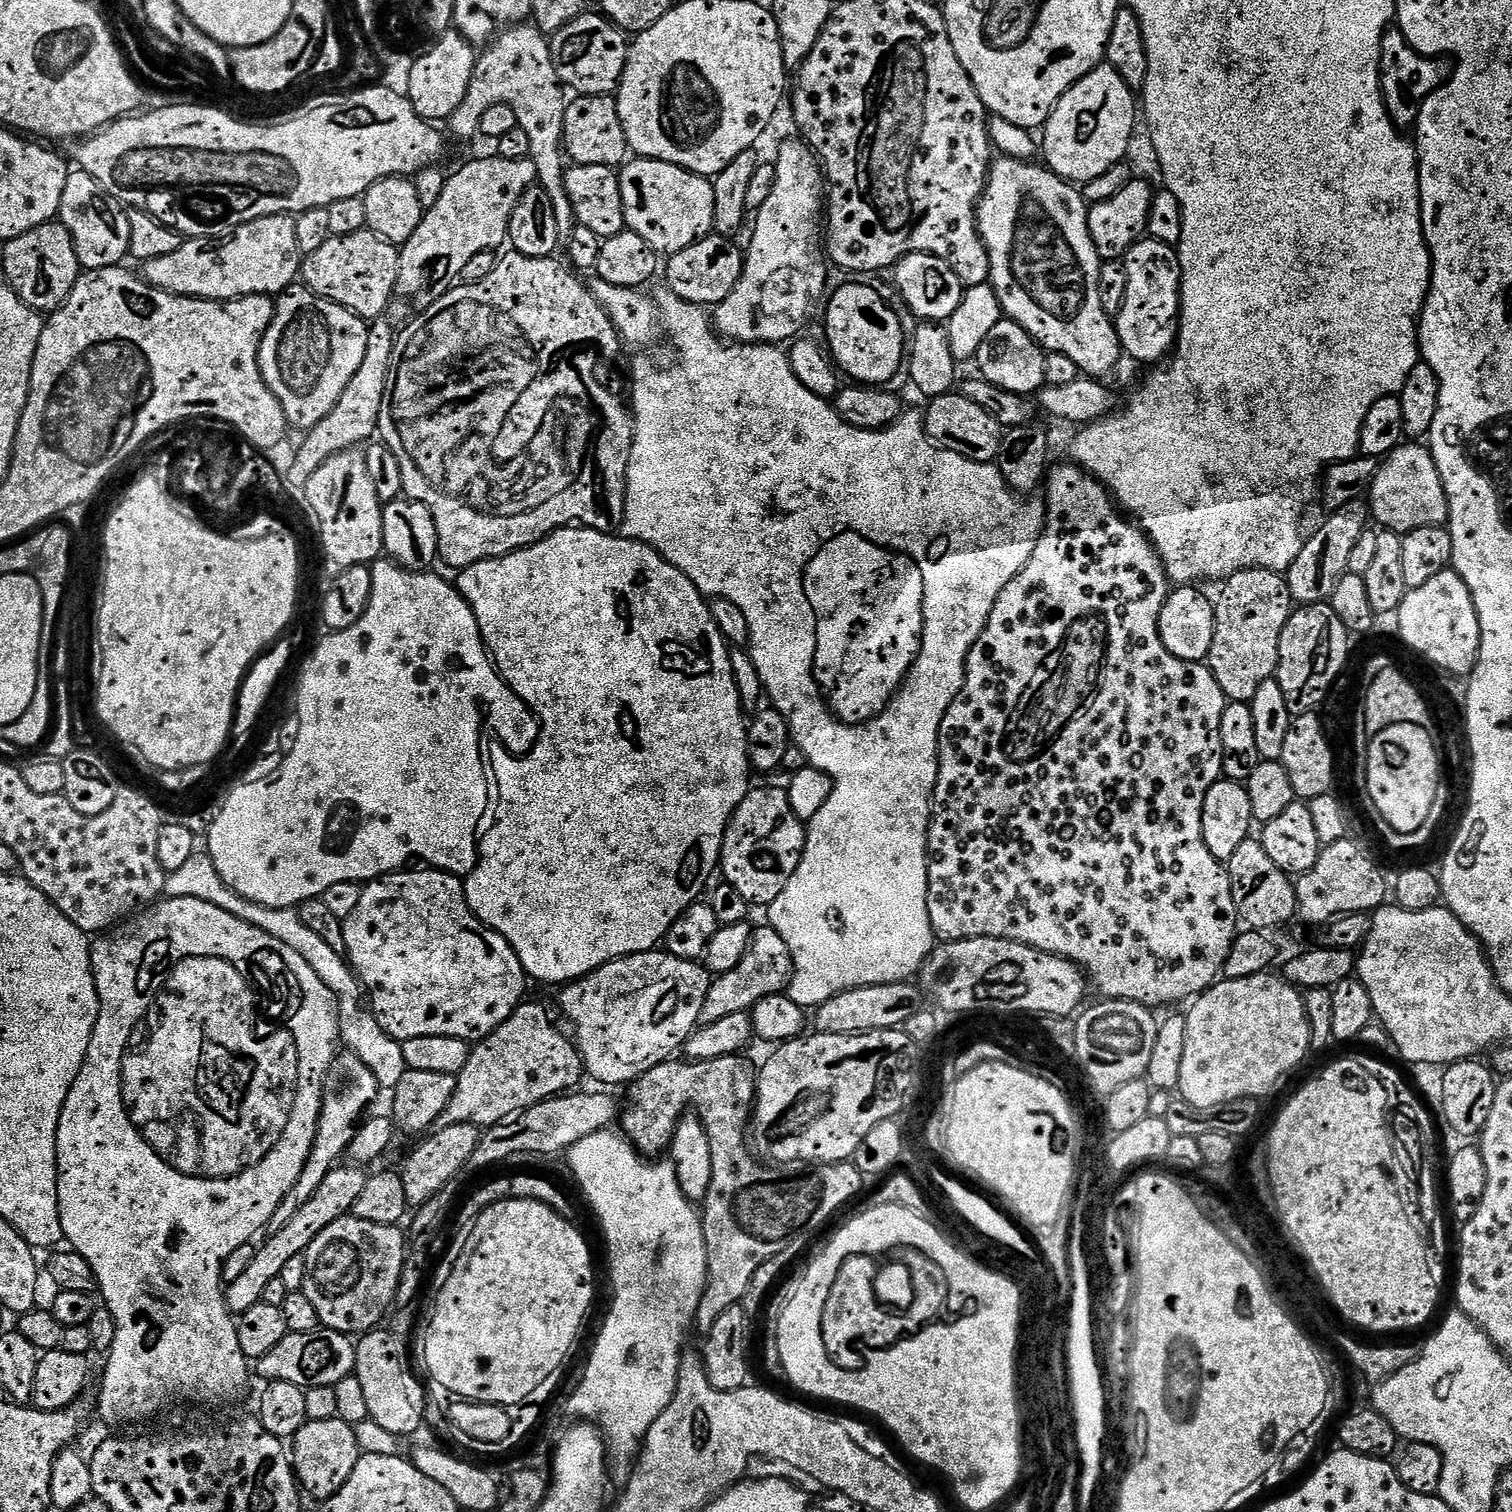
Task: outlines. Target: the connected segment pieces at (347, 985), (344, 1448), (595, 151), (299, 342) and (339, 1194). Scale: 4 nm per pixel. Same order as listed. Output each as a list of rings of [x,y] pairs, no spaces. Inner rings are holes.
[[[197,850],[179,870],[167,873],[164,877],[163,895],[169,900],[198,898],[202,902],[210,902],[210,906],[218,906],[218,910],[226,910],[226,914],[234,914],[234,918],[238,918],[258,930],[266,930],[266,934],[270,934],[270,938],[278,938],[278,942],[286,942],[286,946],[290,946],[290,950],[302,954],[302,958],[306,958],[306,963],[316,971],[318,978],[322,978],[325,987],[332,994],[361,991],[362,985],[356,979],[356,974],[352,971],[347,959],[338,950],[333,950],[326,942],[326,938],[322,938],[322,934],[309,930],[302,922],[296,908],[267,908],[242,898],[242,894],[238,894],[226,886],[226,882],[218,874],[207,851]]]
[[[339,1418],[326,1422],[309,1420],[298,1430],[290,1444],[290,1459],[299,1487],[305,1497],[313,1496],[316,1502],[329,1500],[354,1474],[354,1466],[362,1455],[357,1429]]]
[[[577,95],[567,101],[564,110],[563,151],[572,164],[582,166],[606,166],[619,169],[629,159],[630,149],[626,130],[622,130],[622,118],[618,118],[615,95]]]
[[[303,286],[289,288],[276,300],[276,313],[260,343],[260,373],[274,398],[282,402],[293,429],[318,426],[334,410],[342,390],[362,366],[368,329],[361,316]]]
[[[337,1166],[330,1170],[330,1174],[326,1174],[322,1186],[314,1190],[314,1198],[310,1198],[310,1202],[306,1202],[306,1206],[302,1206],[302,1210],[298,1210],[298,1214],[294,1214],[294,1218],[290,1218],[286,1226],[282,1226],[282,1230],[278,1230],[263,1245],[257,1247],[254,1262],[246,1266],[246,1270],[233,1284],[227,1285],[226,1299],[229,1313],[239,1314],[250,1310],[250,1306],[261,1303],[266,1294],[266,1286],[269,1282],[279,1280],[286,1262],[290,1262],[290,1258],[295,1256],[303,1256],[310,1242],[314,1242],[314,1238],[318,1238],[318,1234],[322,1234],[326,1226],[338,1222],[351,1213],[354,1202],[358,1200],[358,1194],[362,1194],[362,1186],[366,1186],[368,1176],[363,1167],[344,1167]]]

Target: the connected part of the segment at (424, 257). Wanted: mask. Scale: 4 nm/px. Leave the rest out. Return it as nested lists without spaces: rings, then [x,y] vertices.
[[[489,154],[485,160],[472,160],[469,164],[462,165],[453,176],[449,175],[442,186],[442,194],[438,194],[438,202],[427,205],[418,230],[410,234],[405,244],[399,245],[396,292],[420,304],[416,306],[433,304],[440,296],[445,296],[463,277],[474,254],[499,249],[499,244],[508,240],[514,206],[518,206],[522,194],[526,194],[526,190],[536,183],[536,163],[533,160],[511,160],[495,154]]]

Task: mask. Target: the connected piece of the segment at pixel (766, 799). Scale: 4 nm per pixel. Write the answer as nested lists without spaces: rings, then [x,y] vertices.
[[[753,787],[749,791],[748,797],[737,806],[735,814],[732,815],[732,821],[729,822],[728,828],[724,832],[719,871],[721,873],[724,871],[723,879],[730,886],[734,886],[734,890],[738,890],[738,894],[742,894],[742,898],[746,898],[746,902],[750,906],[772,904],[774,898],[778,898],[778,894],[782,894],[782,890],[786,890],[786,882],[790,882],[794,870],[798,870],[798,862],[804,853],[805,835],[805,821],[798,819],[794,810],[790,810],[790,798],[783,787]]]

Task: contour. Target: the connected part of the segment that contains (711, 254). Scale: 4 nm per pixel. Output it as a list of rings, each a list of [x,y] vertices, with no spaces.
[[[709,234],[686,246],[686,250],[667,257],[667,287],[675,296],[691,304],[717,306],[731,294],[742,278],[745,249],[741,246],[739,248],[736,242],[735,239],[726,236]]]

